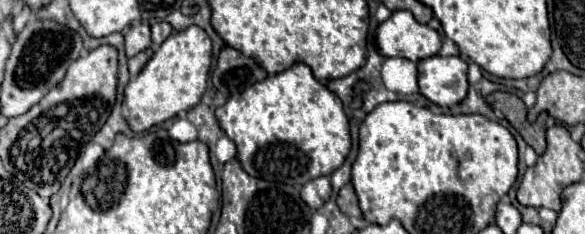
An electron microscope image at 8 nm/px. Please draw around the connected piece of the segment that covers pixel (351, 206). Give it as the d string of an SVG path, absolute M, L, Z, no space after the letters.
M346 184L338 198L336 198L336 204L340 206L340 210L346 214L346 216L356 216L356 218L362 218L362 212L360 212L360 206L358 206L358 196L352 188L352 184Z

